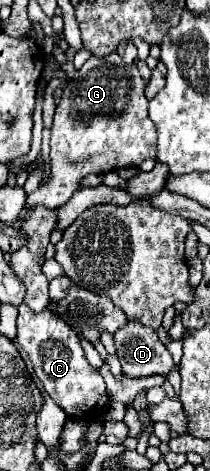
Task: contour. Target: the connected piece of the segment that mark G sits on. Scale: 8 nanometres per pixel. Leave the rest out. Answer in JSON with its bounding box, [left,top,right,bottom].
[21,52,157,216]

